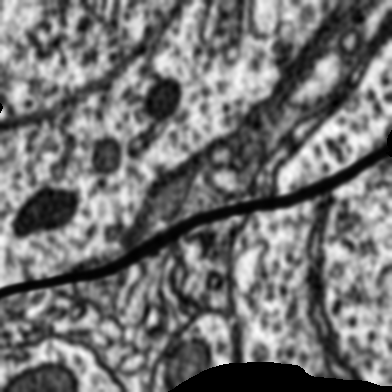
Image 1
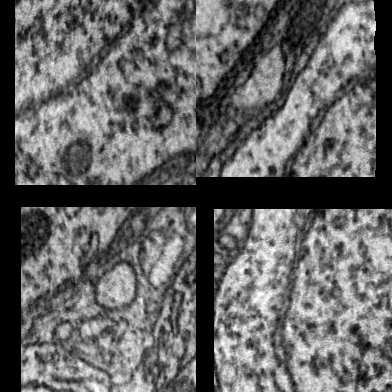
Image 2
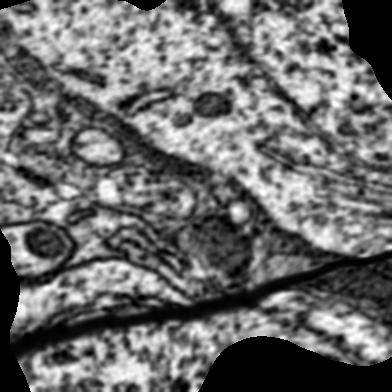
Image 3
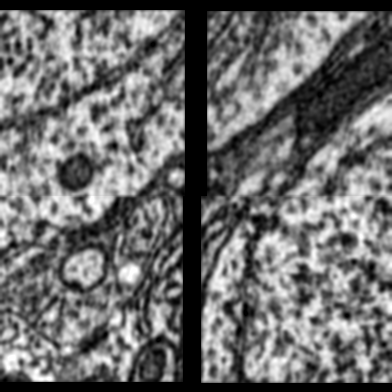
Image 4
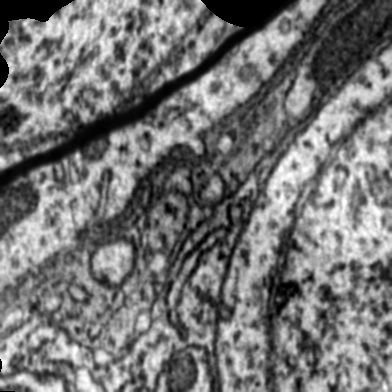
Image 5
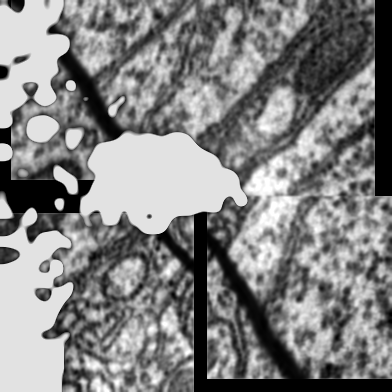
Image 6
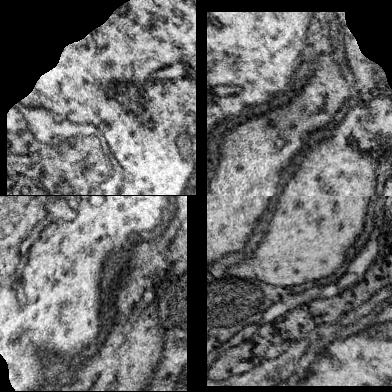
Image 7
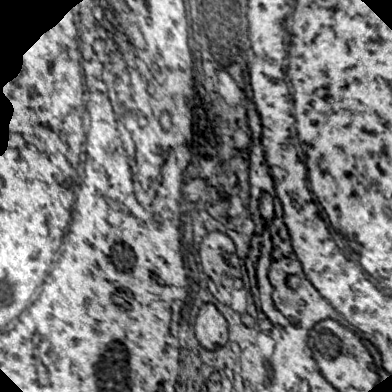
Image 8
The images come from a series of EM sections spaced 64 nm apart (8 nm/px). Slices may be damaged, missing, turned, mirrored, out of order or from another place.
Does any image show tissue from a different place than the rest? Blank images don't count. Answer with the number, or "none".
7

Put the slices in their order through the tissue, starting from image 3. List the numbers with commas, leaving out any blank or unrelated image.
3, 4, 8, 5, 6, 2, 1

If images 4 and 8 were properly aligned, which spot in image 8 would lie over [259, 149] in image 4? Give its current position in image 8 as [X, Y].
[217, 116]

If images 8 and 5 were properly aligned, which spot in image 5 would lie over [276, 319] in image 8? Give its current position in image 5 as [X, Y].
[169, 311]

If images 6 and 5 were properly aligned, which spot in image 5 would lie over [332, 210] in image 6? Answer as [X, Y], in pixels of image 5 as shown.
[332, 210]

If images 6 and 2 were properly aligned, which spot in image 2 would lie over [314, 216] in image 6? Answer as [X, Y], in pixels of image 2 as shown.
[308, 232]

